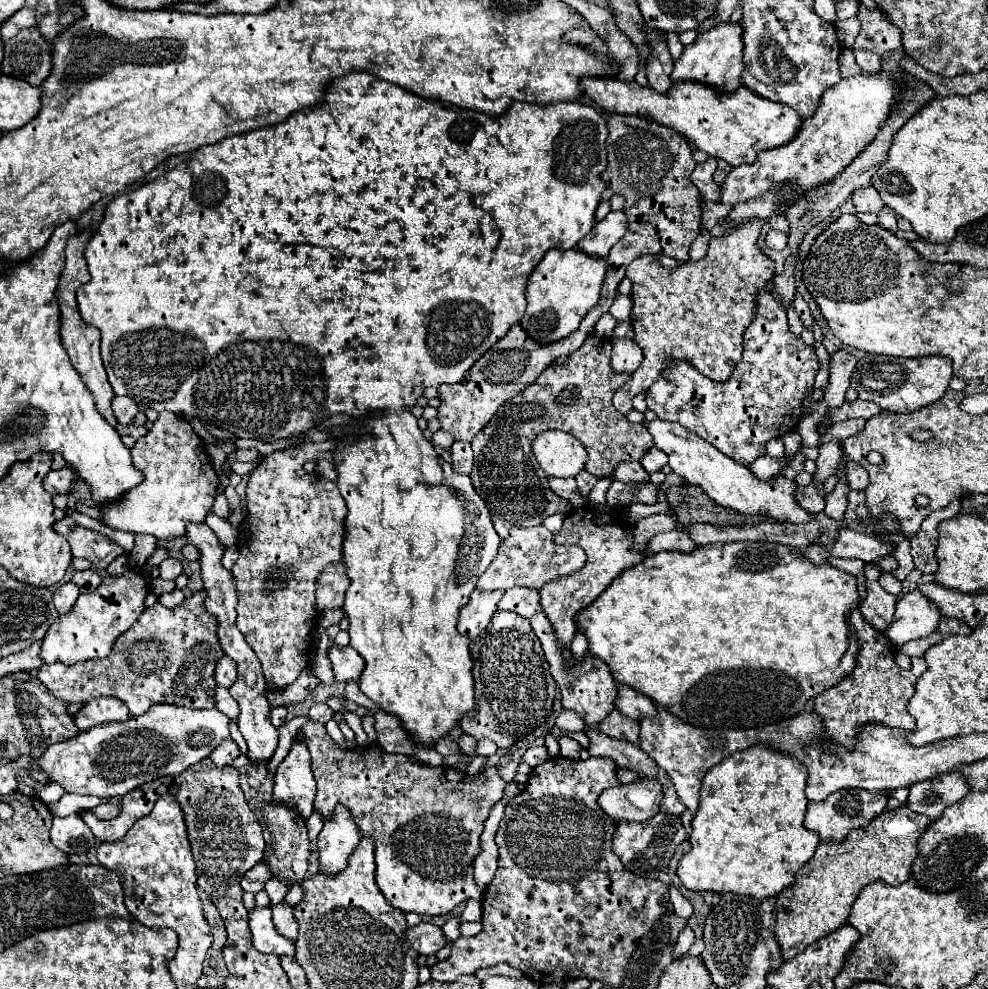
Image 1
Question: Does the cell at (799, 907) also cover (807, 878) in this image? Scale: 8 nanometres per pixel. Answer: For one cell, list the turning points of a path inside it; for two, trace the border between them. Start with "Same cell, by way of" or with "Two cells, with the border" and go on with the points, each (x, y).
Same cell, by way of (798, 893)

